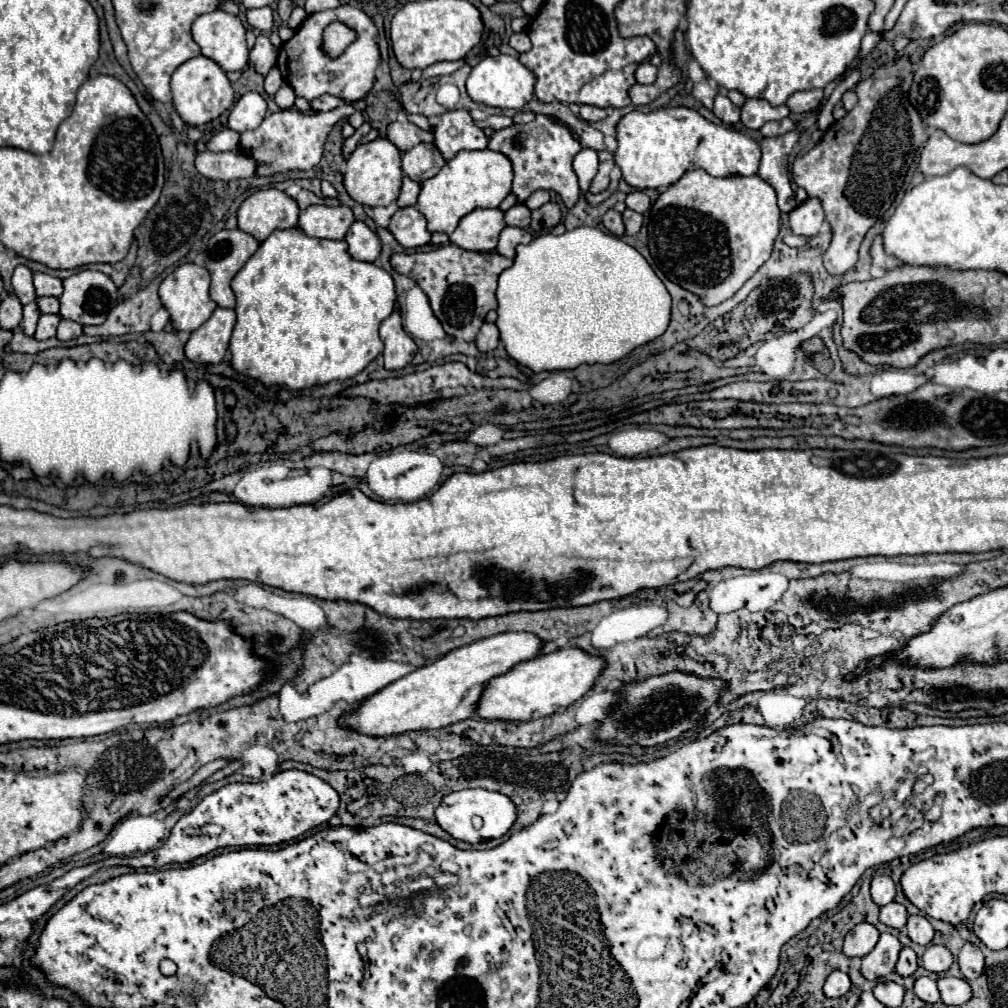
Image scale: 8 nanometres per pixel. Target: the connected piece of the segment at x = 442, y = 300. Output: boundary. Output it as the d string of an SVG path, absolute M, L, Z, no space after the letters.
M446 244L434 248L432 252L394 254L392 266L399 273L408 274L416 280L428 296L434 316L440 320L450 338L472 342L484 324L484 316L496 308L496 280L502 270L512 266L512 260L500 256L498 252L468 252L456 244Z

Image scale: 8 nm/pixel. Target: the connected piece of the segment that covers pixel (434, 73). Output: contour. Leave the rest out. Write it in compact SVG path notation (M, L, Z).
M465 59L455 62L439 62L429 66L422 71L421 77L417 81L422 81L431 77L438 77L443 75L452 74L457 69L462 67L465 63Z

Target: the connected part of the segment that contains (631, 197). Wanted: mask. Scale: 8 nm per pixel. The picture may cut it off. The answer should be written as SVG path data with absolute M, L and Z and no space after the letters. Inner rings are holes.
M636 190L636 192L630 192L630 194L626 196L626 206L628 206L630 210L642 214L642 212L646 212L646 210L650 208L650 200L648 200L648 196L646 196L644 192Z

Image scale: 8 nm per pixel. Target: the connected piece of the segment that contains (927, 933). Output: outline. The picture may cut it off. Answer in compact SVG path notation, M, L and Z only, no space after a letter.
M908 916L908 924L906 924L906 934L910 936L910 940L914 944L930 944L930 940L934 938L934 928L928 922L926 916Z

